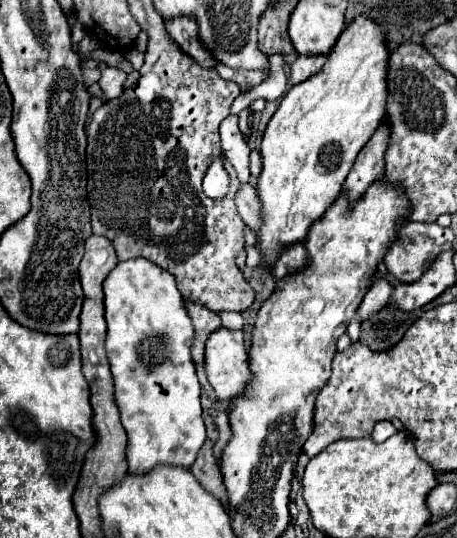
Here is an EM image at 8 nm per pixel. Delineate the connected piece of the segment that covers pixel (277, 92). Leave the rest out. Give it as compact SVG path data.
M282 53L270 55L272 73L270 73L268 79L264 79L258 87L252 89L254 99L276 101L276 99L280 99L286 93L286 89L288 89L288 77L286 77L286 71L284 71L284 57L286 55L282 55Z

